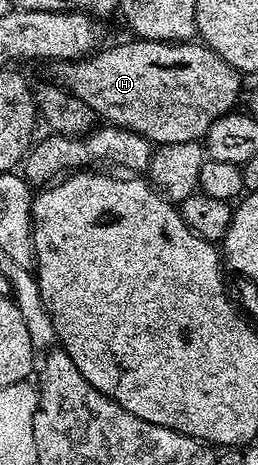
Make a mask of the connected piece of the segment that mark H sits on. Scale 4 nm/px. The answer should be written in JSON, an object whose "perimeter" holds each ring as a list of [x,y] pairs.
{"perimeter":[[[131,40],[124,41],[121,45],[109,44],[101,51],[82,57],[78,61],[53,61],[50,65],[51,80],[64,86],[78,99],[82,99],[82,103],[86,103],[86,107],[90,107],[101,122],[116,125],[126,131],[134,131],[156,147],[170,143],[200,141],[207,135],[210,123],[214,123],[214,119],[237,108],[236,100],[240,97],[242,74],[240,70],[230,67],[226,59],[219,57],[207,45],[192,41],[177,43]]]}

